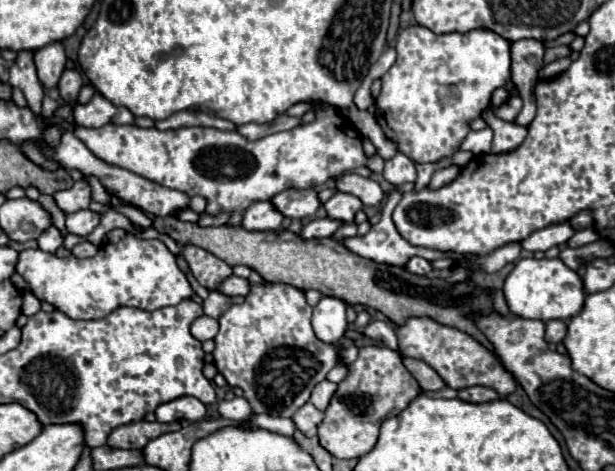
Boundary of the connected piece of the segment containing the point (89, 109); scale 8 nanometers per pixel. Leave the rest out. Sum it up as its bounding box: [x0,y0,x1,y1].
[75,93,135,127]

